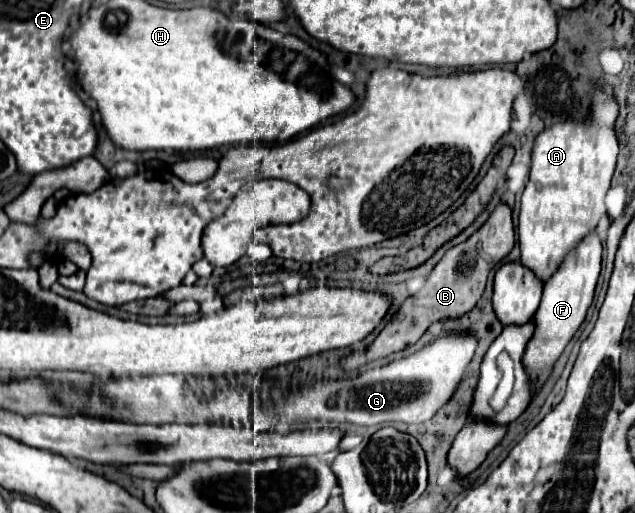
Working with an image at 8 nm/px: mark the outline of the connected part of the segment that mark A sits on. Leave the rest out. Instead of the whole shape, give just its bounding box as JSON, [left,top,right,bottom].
[518,88,618,282]

